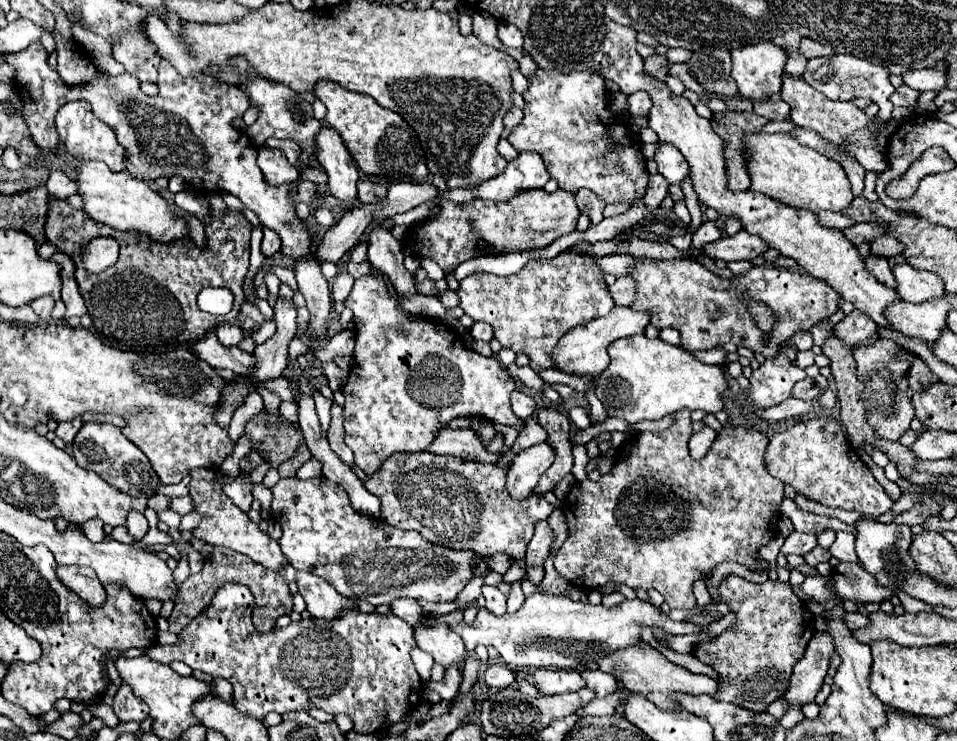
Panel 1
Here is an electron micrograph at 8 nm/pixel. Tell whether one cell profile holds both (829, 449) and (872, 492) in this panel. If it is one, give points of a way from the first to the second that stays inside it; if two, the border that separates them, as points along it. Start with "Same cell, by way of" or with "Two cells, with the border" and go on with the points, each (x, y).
Same cell, by way of (852, 470), (869, 491)

